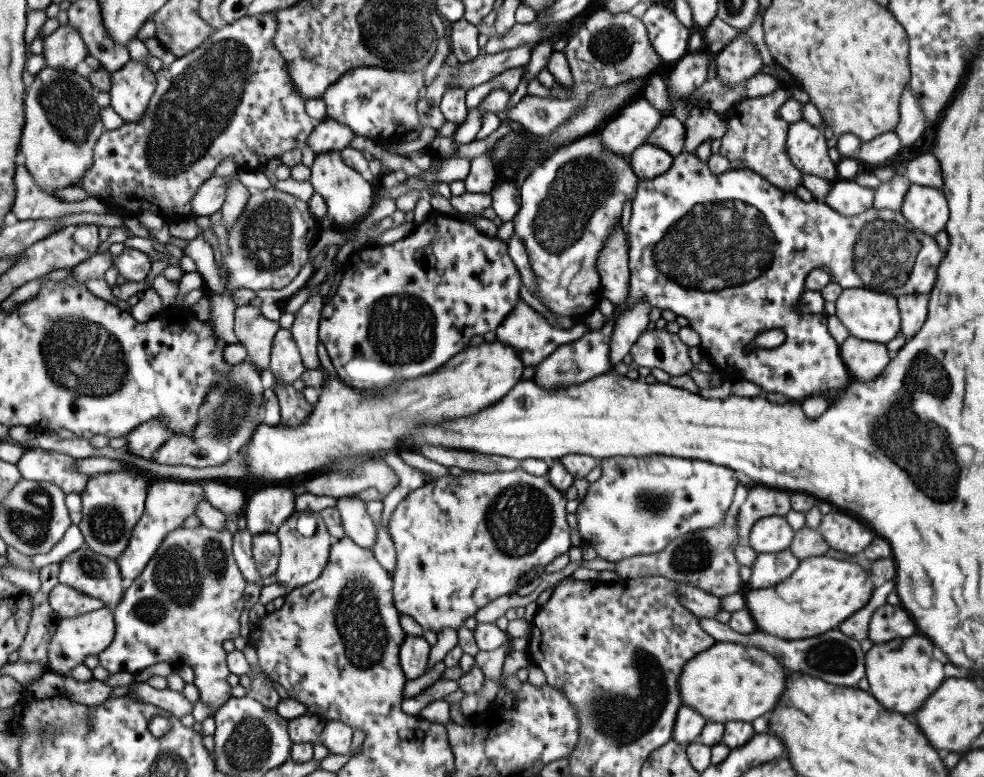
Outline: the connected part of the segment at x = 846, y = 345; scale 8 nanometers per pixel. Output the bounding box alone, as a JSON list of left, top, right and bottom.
[839,336,889,381]

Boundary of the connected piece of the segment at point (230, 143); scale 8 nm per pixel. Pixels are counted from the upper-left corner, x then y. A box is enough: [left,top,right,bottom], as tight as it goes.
[73,11,314,222]

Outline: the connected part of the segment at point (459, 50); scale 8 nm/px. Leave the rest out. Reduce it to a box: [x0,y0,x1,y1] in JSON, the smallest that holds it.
[447,18,478,63]

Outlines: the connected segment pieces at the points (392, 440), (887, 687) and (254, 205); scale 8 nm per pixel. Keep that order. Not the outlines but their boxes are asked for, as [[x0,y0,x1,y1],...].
[[239,340,523,480],[864,634,945,714],[204,186,321,345]]

